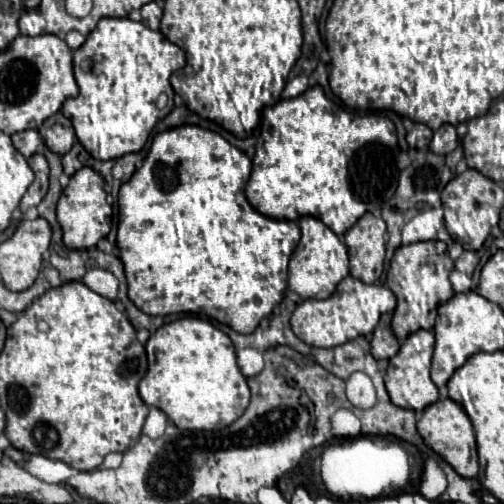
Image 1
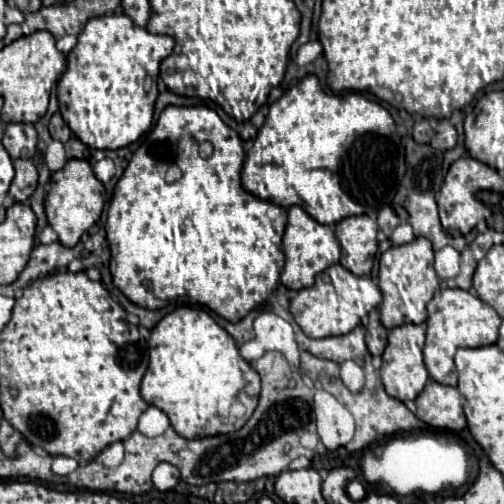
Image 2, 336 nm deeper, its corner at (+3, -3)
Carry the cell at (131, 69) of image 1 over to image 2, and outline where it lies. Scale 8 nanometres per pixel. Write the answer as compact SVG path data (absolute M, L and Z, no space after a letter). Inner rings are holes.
M109 14L87 20L83 32L79 34L77 46L67 56L67 68L57 84L59 112L73 130L73 134L81 142L99 150L117 150L139 140L139 136L147 132L153 122L153 104L157 98L155 86L153 90L145 90L145 78L151 76L153 82L157 80L159 64L165 56L169 56L171 50L173 50L171 36L151 34L145 28L135 26L125 14Z

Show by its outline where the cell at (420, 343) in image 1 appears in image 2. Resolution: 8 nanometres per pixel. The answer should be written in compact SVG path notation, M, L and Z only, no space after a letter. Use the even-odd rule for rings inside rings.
M403 324L389 330L387 336L387 348L383 352L383 364L381 364L381 380L385 384L385 390L389 396L405 402L415 400L419 392L425 388L429 374L423 364L423 344L425 344L425 324Z

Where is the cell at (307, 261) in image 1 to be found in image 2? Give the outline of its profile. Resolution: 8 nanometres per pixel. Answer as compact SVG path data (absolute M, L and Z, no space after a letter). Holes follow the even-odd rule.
M291 206L287 214L289 214L289 220L283 234L285 268L281 272L281 284L285 284L289 290L301 290L301 288L313 286L313 280L319 272L339 262L341 246L337 244L337 236L331 230L331 226L325 226L313 220L301 206Z

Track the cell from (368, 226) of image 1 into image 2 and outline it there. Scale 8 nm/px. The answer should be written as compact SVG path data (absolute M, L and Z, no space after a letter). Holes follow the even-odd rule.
M367 214L349 216L335 224L341 244L341 266L357 276L367 276L377 254L377 222Z

